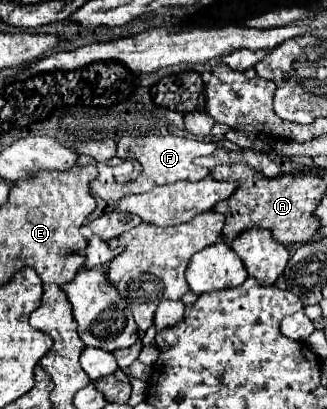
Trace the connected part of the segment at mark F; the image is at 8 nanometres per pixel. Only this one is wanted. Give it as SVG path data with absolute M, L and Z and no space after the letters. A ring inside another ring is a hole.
M157 135L121 137L117 141L117 157L119 159L135 159L135 161L139 161L141 163L139 177L135 181L129 181L129 183L117 183L117 181L107 181L109 177L99 175L99 179L93 181L93 185L91 185L91 195L101 197L103 201L119 201L125 195L145 193L145 191L149 191L149 189L153 189L157 185L167 185L167 183L175 183L175 181L181 181L181 179L199 181L209 171L205 167L193 165L193 159L213 153L213 149L217 149L217 145L213 141L199 141L199 139L177 137L177 135L165 135L165 137L157 137Z

